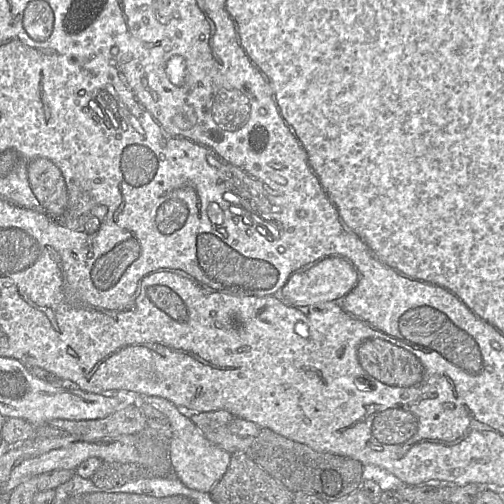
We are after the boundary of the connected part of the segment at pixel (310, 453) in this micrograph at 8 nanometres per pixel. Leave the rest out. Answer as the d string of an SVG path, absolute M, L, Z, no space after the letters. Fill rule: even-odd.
M268 428L259 434L245 452L263 470L293 493L306 492L331 502L356 492L363 483L364 465L355 459L318 452L300 442L286 438Z

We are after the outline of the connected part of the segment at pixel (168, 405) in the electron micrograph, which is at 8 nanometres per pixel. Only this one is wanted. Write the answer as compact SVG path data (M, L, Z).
M141 396L143 403L148 403L164 413L171 423L171 438L169 442L169 458L172 464L172 475L176 476L189 488L210 492L213 486L225 474L231 454L210 442L196 425L181 414L169 400L158 396Z

